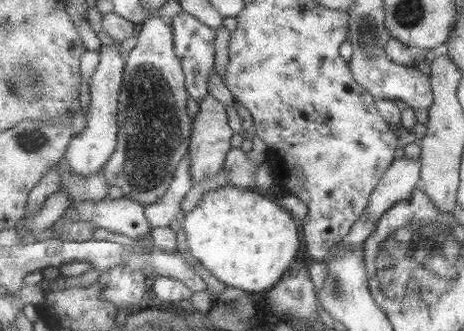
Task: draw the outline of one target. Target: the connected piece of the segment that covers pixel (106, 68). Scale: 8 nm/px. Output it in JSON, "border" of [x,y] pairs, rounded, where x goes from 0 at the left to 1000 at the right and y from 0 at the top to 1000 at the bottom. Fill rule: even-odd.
{"border":[[[246,121],[244,139],[216,148],[216,187],[192,248],[194,320],[183,387],[157,420],[140,480],[164,520],[183,532],[211,523],[231,498],[256,438],[259,278],[269,236],[278,133]]]}

